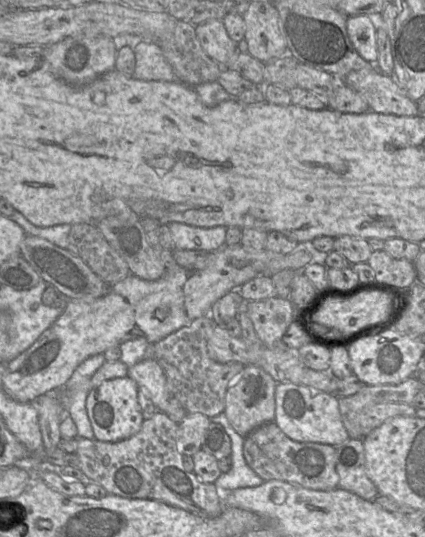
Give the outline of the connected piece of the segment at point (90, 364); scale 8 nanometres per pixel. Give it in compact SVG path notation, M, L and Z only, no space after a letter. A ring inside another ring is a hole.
M103 353L87 358L75 369L62 389L64 414L74 421L79 438L95 438L86 409L86 399L91 390L91 377L105 362Z

